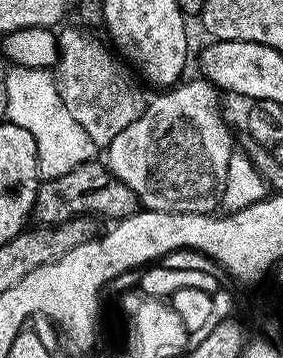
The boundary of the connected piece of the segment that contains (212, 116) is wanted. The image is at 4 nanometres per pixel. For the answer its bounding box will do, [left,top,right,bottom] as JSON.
[107,80,235,214]

